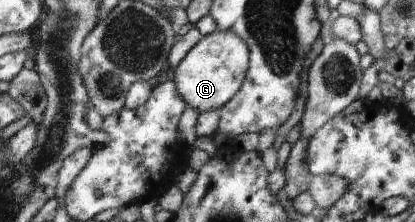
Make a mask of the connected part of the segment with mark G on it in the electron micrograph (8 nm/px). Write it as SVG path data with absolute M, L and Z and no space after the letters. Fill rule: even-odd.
M216 28L204 36L176 66L173 82L179 88L188 107L194 108L198 113L217 110L227 105L242 89L249 58L250 50L244 38L238 38L230 30Z

